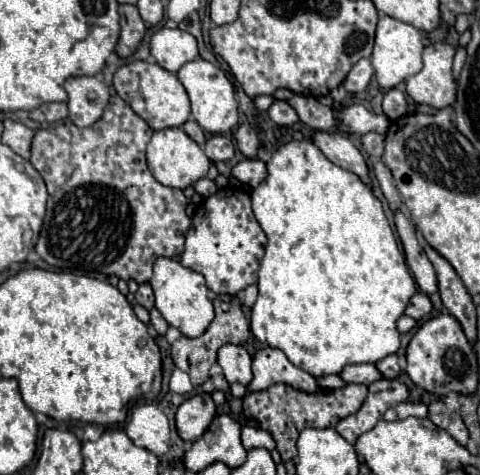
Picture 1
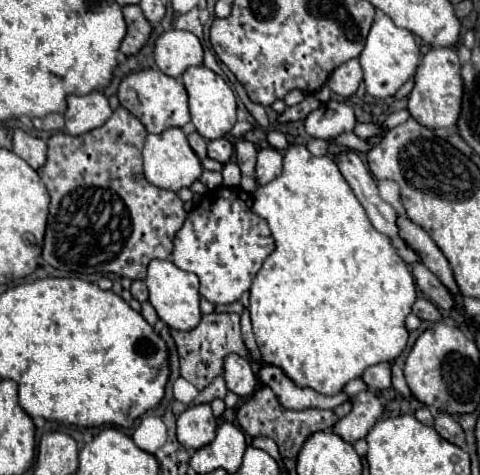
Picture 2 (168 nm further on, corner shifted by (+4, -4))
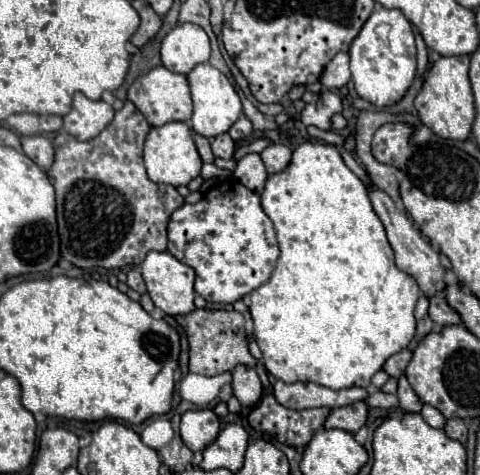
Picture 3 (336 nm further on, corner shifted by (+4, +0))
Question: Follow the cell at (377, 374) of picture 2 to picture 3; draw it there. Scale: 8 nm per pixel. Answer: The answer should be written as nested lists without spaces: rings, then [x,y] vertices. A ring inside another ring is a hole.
[[[404,349],[404,351],[400,351],[400,353],[392,355],[392,357],[388,357],[382,369],[384,369],[390,377],[396,377],[396,379],[398,379],[398,377],[404,373],[404,369],[406,369],[410,357],[412,357],[412,351],[410,351],[410,349]]]

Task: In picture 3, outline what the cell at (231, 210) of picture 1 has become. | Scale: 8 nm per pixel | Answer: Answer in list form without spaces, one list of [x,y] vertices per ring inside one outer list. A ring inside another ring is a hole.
[[[238,181],[234,187],[224,189],[222,185],[210,189],[196,205],[182,205],[176,209],[168,223],[168,251],[182,263],[196,271],[196,293],[212,303],[234,303],[254,291],[258,285],[270,279],[276,259],[280,255],[276,233],[270,217],[260,207],[258,193],[246,189]]]

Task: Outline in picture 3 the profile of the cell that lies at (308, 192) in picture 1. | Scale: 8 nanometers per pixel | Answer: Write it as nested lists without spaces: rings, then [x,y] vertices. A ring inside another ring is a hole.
[[[302,143],[302,145],[298,145],[294,149],[290,165],[284,171],[268,177],[260,199],[262,199],[264,213],[274,223],[274,231],[276,231],[278,245],[280,245],[280,257],[278,257],[278,263],[276,263],[276,269],[274,269],[272,277],[264,285],[260,285],[258,289],[254,289],[250,293],[250,297],[252,297],[250,313],[252,313],[252,319],[254,319],[254,335],[256,335],[256,343],[262,349],[266,369],[276,379],[282,379],[284,383],[312,381],[316,385],[322,385],[322,387],[328,387],[328,389],[334,389],[334,391],[348,389],[348,387],[354,387],[354,385],[368,387],[370,385],[370,377],[376,371],[382,369],[384,361],[390,355],[406,349],[410,339],[414,337],[414,333],[416,333],[414,307],[416,307],[416,301],[420,297],[420,287],[418,287],[418,283],[414,281],[412,275],[400,271],[394,265],[394,253],[392,253],[392,249],[388,245],[388,239],[386,239],[386,233],[384,233],[384,225],[380,223],[380,219],[372,211],[372,205],[370,205],[370,199],[368,199],[364,183],[344,165],[344,161],[342,161],[342,157],[340,157],[340,153],[338,153],[338,149],[334,145]]]

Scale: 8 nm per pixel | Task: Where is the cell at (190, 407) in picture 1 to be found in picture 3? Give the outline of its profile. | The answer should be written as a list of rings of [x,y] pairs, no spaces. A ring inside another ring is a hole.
[[[208,407],[192,409],[182,415],[180,421],[180,437],[184,445],[192,451],[202,451],[220,431],[220,421],[216,413]]]

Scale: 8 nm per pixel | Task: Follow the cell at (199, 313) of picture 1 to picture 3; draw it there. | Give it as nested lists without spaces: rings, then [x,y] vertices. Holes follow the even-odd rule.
[[[150,251],[140,265],[140,271],[142,271],[142,277],[146,281],[148,295],[152,297],[154,305],[160,307],[166,315],[176,317],[176,315],[192,313],[196,309],[194,307],[194,269],[190,265],[180,263],[168,251],[164,251],[164,253]]]

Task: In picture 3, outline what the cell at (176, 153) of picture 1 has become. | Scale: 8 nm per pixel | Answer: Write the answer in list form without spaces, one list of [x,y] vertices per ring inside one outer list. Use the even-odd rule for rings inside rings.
[[[180,121],[166,123],[162,127],[152,127],[144,143],[144,165],[146,165],[148,177],[154,183],[178,187],[178,185],[188,185],[192,179],[196,179],[202,169],[202,159],[194,147],[190,127]]]

